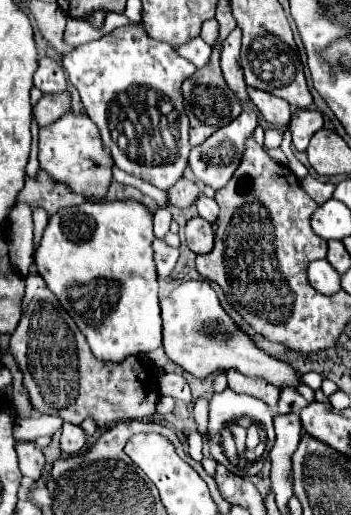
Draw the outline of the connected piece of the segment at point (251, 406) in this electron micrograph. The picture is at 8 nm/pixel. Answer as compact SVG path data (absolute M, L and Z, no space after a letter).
M230 388L224 390L224 392L220 392L220 394L214 394L212 400L210 400L210 426L208 426L208 430L210 430L210 440L208 440L208 446L210 446L210 452L212 452L212 456L216 458L218 464L226 466L226 468L228 468L230 472L234 472L234 474L242 474L242 470L240 470L238 466L234 466L234 464L228 462L228 458L224 456L224 448L222 448L222 444L220 444L220 442L222 442L220 430L226 428L226 426L230 426L230 424L234 424L234 422L236 422L238 418L242 418L242 416L248 416L248 418L252 418L254 422L258 422L258 424L264 428L267 435L265 452L254 464L254 475L256 475L262 469L264 462L268 459L269 452L275 442L272 410L270 410L268 404L264 404L262 400L258 400L258 398L254 398L254 396L246 396L246 394L234 394Z

